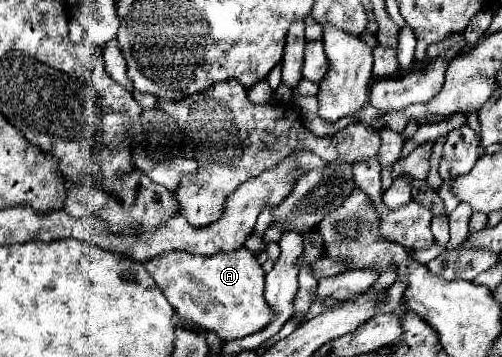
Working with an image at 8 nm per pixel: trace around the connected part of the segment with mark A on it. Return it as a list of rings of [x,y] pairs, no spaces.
[[[246,247],[216,253],[210,257],[194,257],[170,251],[144,263],[156,285],[162,287],[166,299],[176,309],[182,323],[190,323],[204,331],[216,333],[222,341],[232,341],[260,331],[272,317],[264,301],[264,271],[256,255]]]

